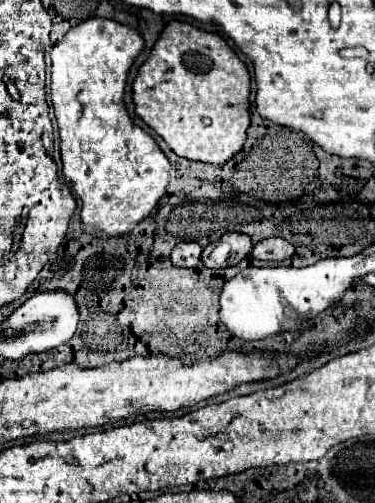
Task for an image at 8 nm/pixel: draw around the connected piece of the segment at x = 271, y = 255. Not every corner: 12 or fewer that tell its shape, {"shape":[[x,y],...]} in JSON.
{"shape":[[284,238],[260,240],[250,256],[282,262],[294,254]]}

